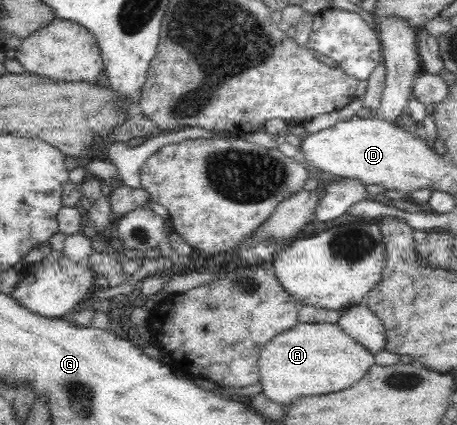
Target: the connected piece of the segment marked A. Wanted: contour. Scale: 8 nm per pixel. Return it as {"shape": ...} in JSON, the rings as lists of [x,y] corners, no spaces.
{"shape":[[[298,323],[272,338],[258,354],[259,383],[266,398],[288,408],[295,400],[307,396],[327,395],[355,385],[375,364],[374,355],[362,344],[355,342],[338,324]]]}

